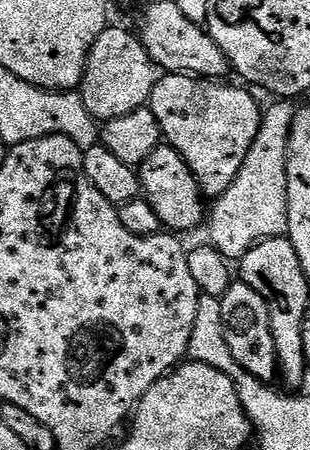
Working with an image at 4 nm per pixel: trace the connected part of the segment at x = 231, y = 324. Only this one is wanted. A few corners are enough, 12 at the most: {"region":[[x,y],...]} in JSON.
{"region":[[232,282],[221,330],[233,362],[252,380],[279,376],[269,306]]}

